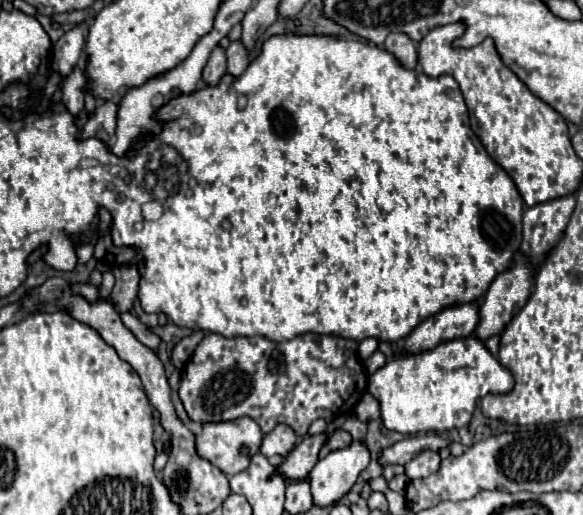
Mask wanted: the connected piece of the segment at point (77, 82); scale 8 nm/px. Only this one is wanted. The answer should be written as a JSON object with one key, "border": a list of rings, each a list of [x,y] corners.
{"border":[[[75,68],[65,78],[65,84],[63,84],[63,104],[67,112],[75,116],[75,120],[79,120],[79,114],[83,112],[83,100],[85,100],[83,86],[85,86],[85,76],[81,68]]]}

